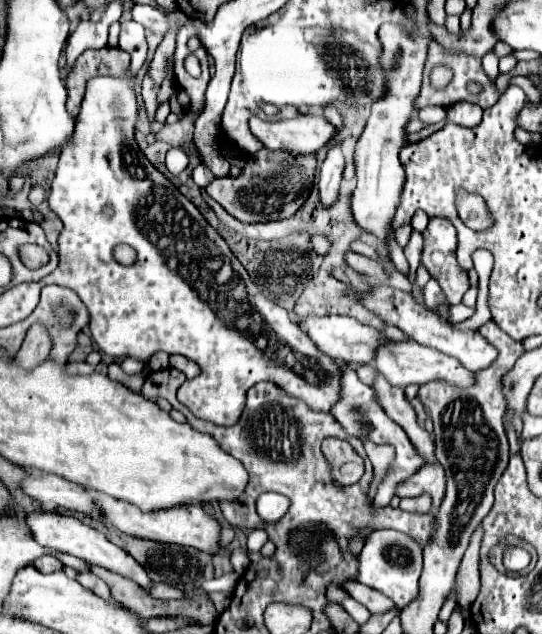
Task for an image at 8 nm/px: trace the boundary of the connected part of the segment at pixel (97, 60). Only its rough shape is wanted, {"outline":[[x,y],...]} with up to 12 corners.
{"outline":[[120,47],[84,51],[66,79],[68,111],[78,115],[86,81],[126,75],[130,55]]}

